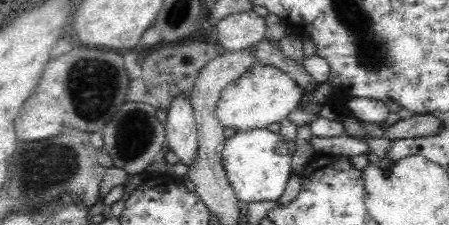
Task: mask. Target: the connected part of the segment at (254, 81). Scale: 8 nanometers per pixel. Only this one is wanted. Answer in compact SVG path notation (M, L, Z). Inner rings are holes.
M256 64L222 90L216 103L216 117L224 129L234 130L236 133L268 129L272 124L284 121L292 110L299 108L303 93L304 90L280 69Z

